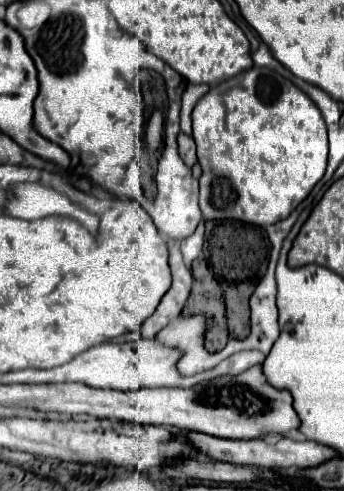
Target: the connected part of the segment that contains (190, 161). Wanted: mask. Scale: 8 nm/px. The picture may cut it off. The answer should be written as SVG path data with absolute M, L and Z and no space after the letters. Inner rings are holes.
M180 133L178 135L178 147L180 147L180 157L186 161L188 167L192 167L196 163L196 143L190 135Z

